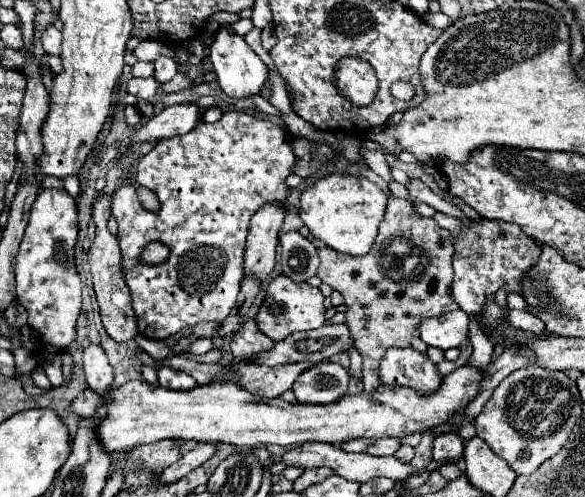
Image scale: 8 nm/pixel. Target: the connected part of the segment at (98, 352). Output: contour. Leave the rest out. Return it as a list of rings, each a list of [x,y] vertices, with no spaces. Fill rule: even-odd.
[[[88,343],[84,347],[82,367],[84,367],[84,373],[86,373],[88,385],[96,393],[104,393],[104,391],[110,389],[112,379],[114,379],[114,371],[108,365],[106,353],[104,353],[104,349],[102,349],[100,343]]]

